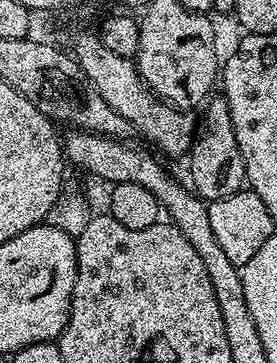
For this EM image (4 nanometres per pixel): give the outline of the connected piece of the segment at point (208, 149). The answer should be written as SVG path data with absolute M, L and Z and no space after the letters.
M218 94L207 99L204 104L206 117L200 120L200 131L190 145L188 161L190 160L189 187L194 195L209 202L228 198L228 194L236 194L247 187L246 163L242 157L240 146L236 142L236 130L232 126L232 114L228 110L225 96Z

